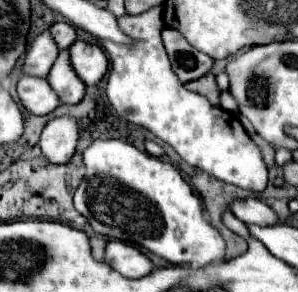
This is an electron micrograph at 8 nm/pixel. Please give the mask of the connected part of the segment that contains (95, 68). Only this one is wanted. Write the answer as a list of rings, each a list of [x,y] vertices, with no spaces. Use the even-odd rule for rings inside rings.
[[[75,40],[75,44],[71,46],[71,62],[75,66],[75,72],[79,72],[79,78],[87,86],[95,86],[109,68],[109,60],[103,48],[85,40]]]

